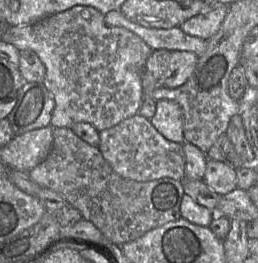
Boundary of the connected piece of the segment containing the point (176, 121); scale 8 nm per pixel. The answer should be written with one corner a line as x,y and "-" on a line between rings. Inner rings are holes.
168,99
157,100
156,112
150,122
167,140
180,144
185,142
183,110
177,102

